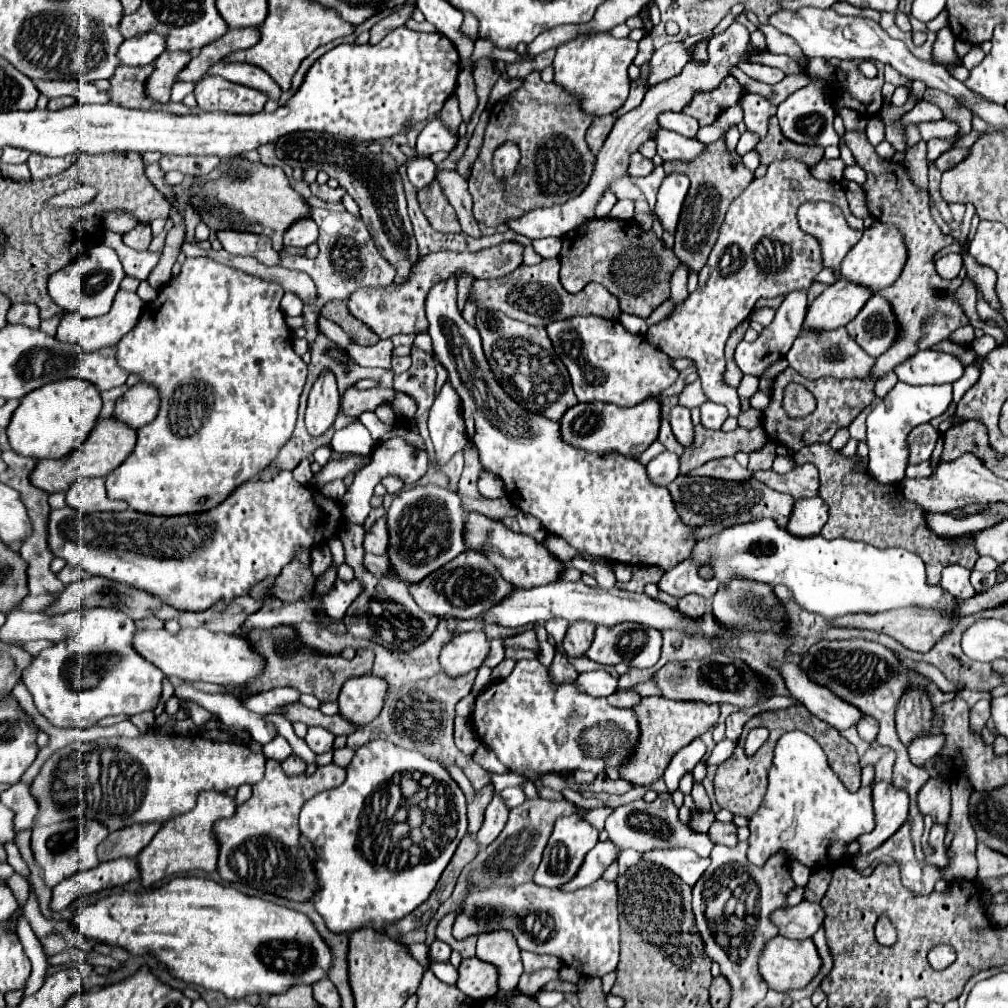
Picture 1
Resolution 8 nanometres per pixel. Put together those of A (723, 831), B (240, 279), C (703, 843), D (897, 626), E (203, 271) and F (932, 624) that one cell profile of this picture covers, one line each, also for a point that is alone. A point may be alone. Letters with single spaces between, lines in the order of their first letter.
A
B E
C
D F

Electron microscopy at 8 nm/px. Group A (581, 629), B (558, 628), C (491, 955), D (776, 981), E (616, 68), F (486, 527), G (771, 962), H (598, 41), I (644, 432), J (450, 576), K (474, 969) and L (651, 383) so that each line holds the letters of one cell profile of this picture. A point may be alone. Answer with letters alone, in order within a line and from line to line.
A
B
C
D G
E H
F
I
J
K
L

